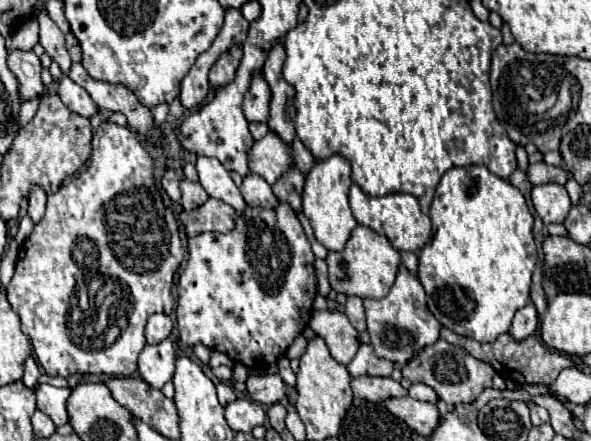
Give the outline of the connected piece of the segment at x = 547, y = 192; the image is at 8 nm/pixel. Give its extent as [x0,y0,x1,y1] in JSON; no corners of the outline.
[531,183,571,225]

